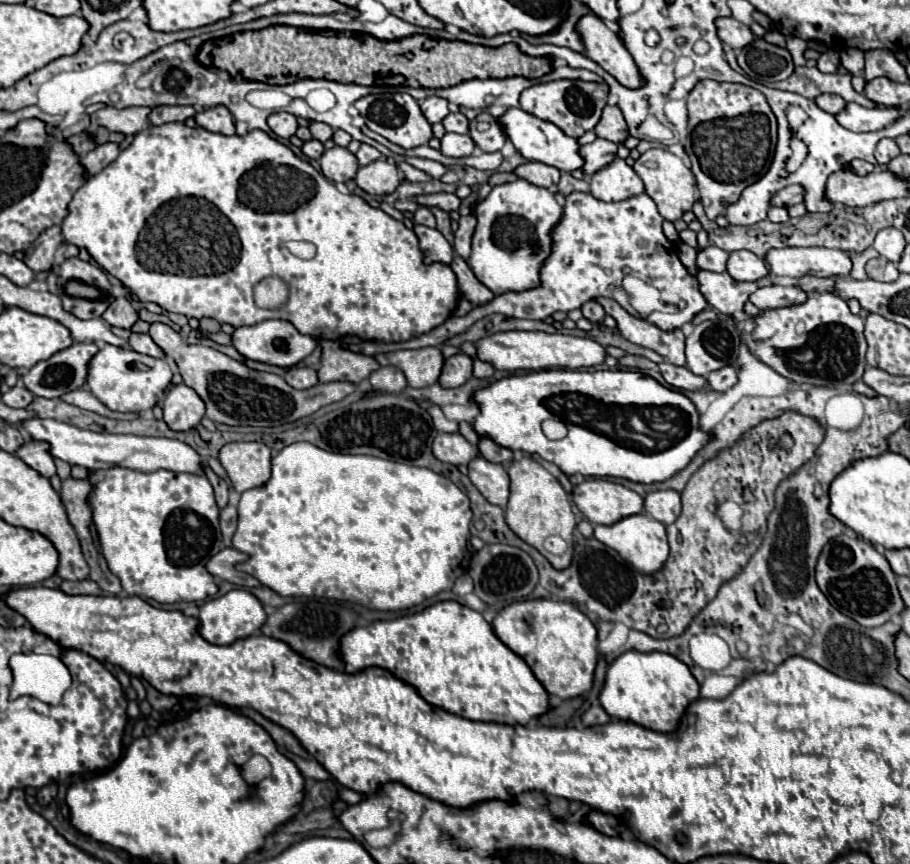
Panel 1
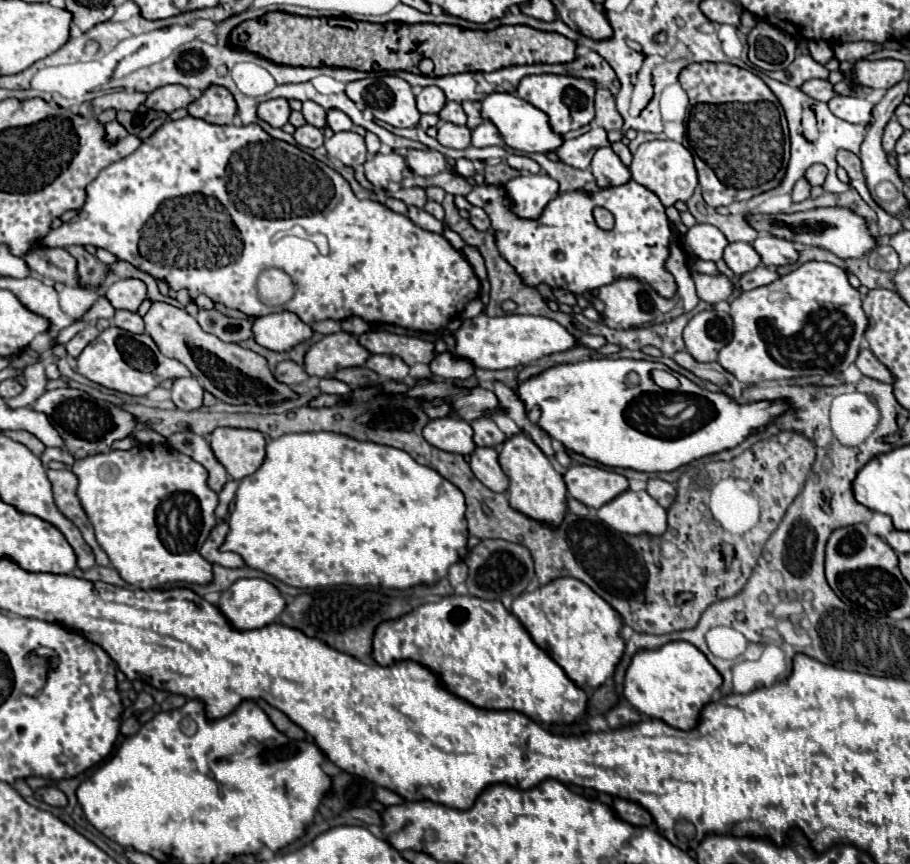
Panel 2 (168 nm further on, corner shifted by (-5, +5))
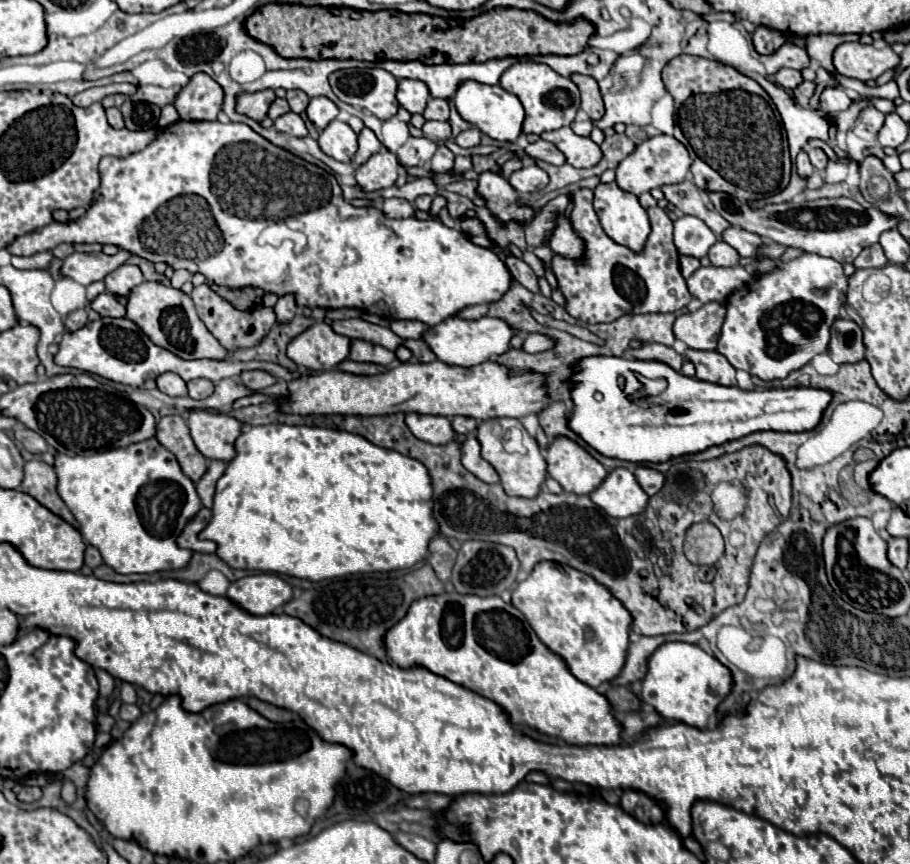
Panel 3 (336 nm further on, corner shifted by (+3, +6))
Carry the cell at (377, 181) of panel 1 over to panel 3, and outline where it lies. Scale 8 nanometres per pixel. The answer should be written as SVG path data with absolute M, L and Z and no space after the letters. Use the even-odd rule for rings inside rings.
M388 149L374 153L366 163L356 167L356 181L364 191L378 191L392 187L398 177L398 159Z

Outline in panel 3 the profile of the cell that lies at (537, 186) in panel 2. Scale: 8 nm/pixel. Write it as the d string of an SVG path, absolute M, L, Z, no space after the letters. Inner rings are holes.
M524 165L520 171L514 171L508 177L508 183L518 191L518 193L532 193L540 191L548 185L548 175L536 165Z

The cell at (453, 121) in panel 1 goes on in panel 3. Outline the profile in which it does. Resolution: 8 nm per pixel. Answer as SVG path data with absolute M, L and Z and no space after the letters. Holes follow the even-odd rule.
M430 99L422 115L424 115L424 119L448 121L448 101L446 99Z

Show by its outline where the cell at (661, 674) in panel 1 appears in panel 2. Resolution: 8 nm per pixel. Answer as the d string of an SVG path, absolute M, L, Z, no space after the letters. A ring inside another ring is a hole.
M668 642L656 650L640 650L626 670L624 698L642 714L664 720L666 724L692 730L700 720L700 712L712 702L714 690L722 686L720 672L708 658L688 642Z

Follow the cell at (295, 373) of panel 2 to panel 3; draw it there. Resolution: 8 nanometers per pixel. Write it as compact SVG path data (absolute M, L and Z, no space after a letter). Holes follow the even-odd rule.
M256 369L256 371L244 371L242 373L242 383L250 389L264 389L268 385L274 385L276 383L276 377L268 371L262 371L262 369Z

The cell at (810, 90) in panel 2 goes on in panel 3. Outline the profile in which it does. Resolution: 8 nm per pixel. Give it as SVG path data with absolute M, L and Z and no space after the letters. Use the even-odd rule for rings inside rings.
M792 69L778 71L778 73L774 75L774 79L776 79L784 89L792 89L792 91L796 91L798 85L804 81L804 79L802 79L802 73L800 73L800 71L792 71Z

